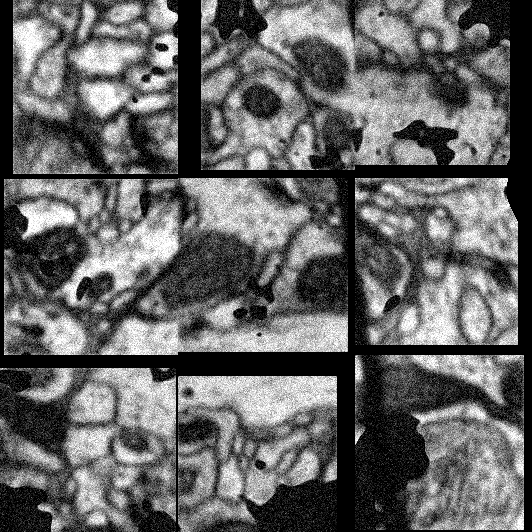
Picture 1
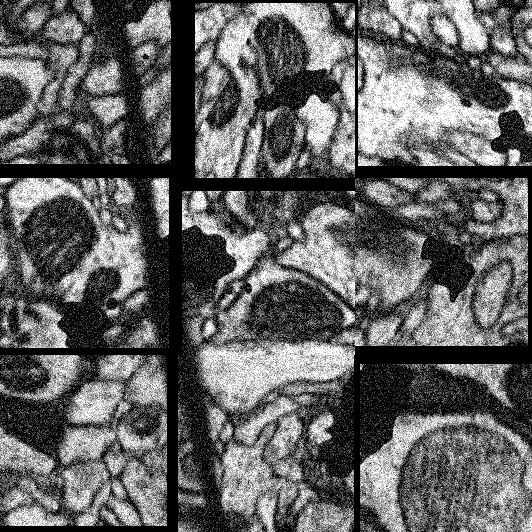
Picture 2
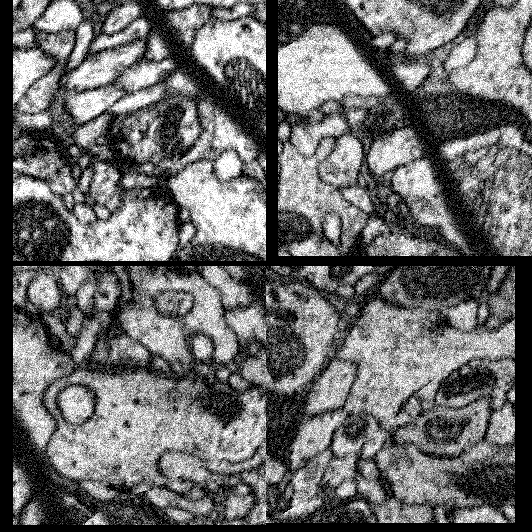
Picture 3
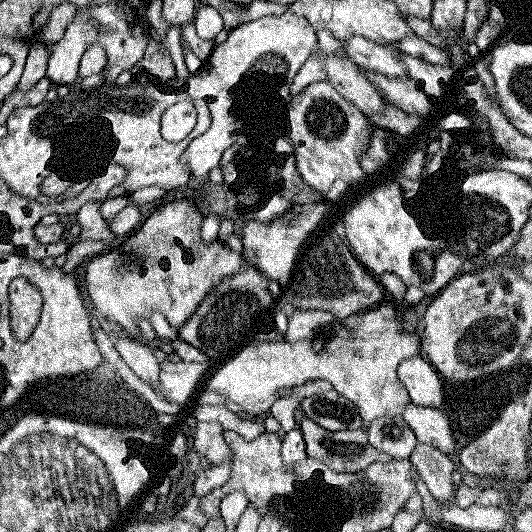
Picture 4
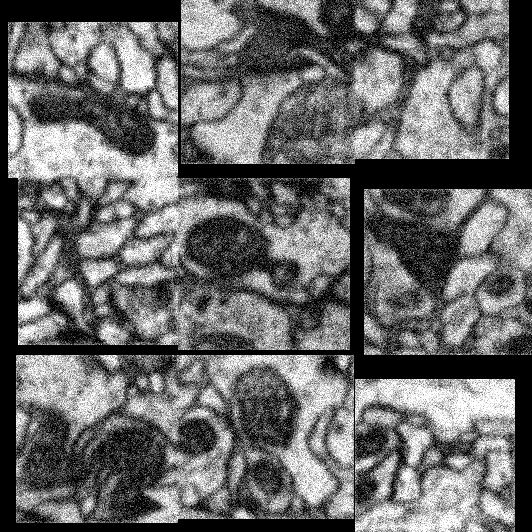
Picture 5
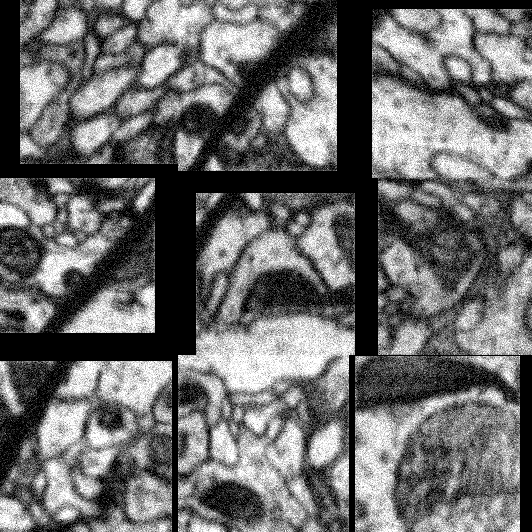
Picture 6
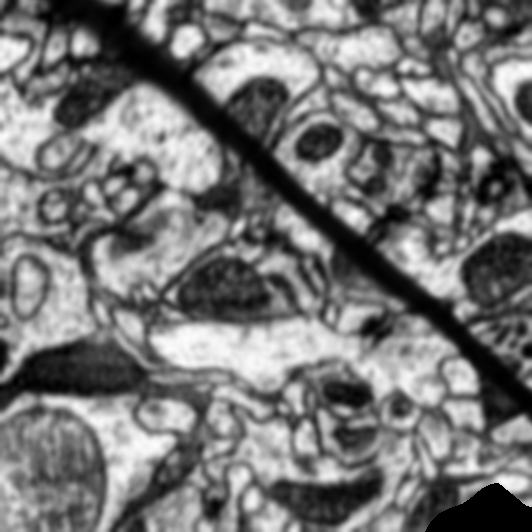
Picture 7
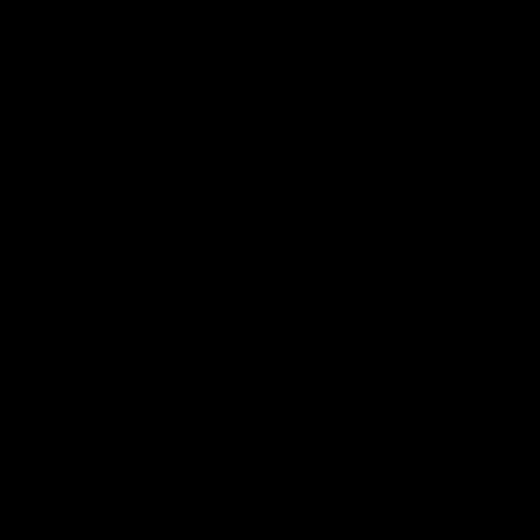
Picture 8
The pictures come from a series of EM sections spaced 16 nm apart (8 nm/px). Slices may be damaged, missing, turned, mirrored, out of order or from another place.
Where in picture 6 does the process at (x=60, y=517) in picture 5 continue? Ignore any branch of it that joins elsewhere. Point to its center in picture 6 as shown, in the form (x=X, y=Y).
(x=150, y=298)

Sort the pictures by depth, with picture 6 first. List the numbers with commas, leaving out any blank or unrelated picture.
6, 1, 3, 2, 7, 4, 5

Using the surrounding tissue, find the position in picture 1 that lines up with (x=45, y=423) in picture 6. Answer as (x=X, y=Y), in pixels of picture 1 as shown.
(x=68, y=442)

